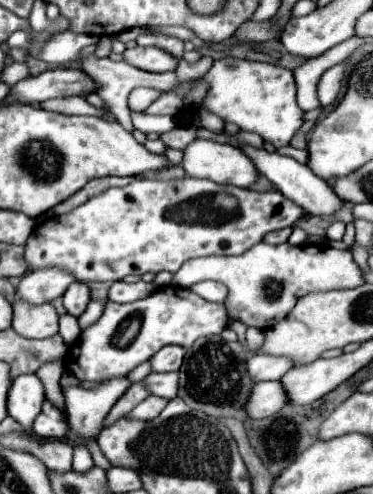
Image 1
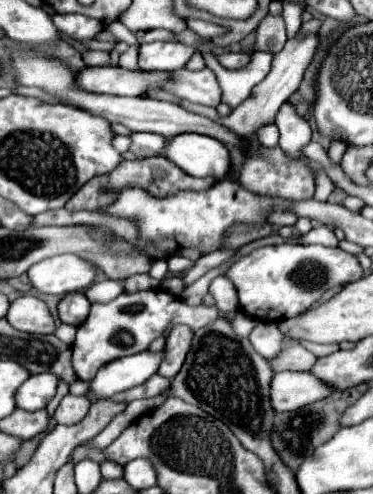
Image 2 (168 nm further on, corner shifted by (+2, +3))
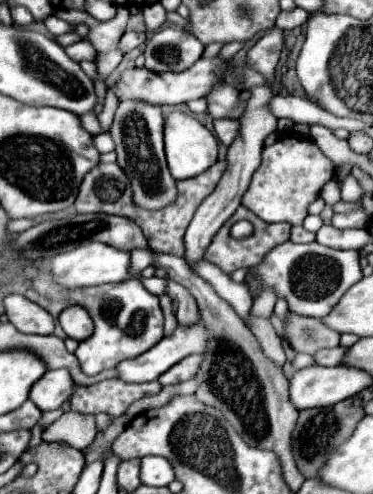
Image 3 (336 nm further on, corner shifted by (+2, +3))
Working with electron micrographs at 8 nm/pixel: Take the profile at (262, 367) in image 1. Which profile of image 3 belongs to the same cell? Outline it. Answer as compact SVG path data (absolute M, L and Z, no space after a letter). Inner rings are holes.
M336 346L336 348L318 350L318 354L314 354L314 358L316 358L316 362L322 364L322 366L338 366L338 364L342 364L346 352L348 352L346 346Z

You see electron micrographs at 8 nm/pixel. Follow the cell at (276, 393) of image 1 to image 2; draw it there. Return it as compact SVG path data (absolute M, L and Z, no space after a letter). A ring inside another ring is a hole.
M278 372L270 382L270 404L276 412L298 410L326 398L330 392L332 388L312 378L310 372Z

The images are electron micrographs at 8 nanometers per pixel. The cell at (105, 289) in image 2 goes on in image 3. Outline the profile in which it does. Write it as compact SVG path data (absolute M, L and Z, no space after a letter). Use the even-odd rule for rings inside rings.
M136 248L132 254L132 270L134 272L142 272L144 268L154 264L154 256L152 251L144 250L144 248Z

